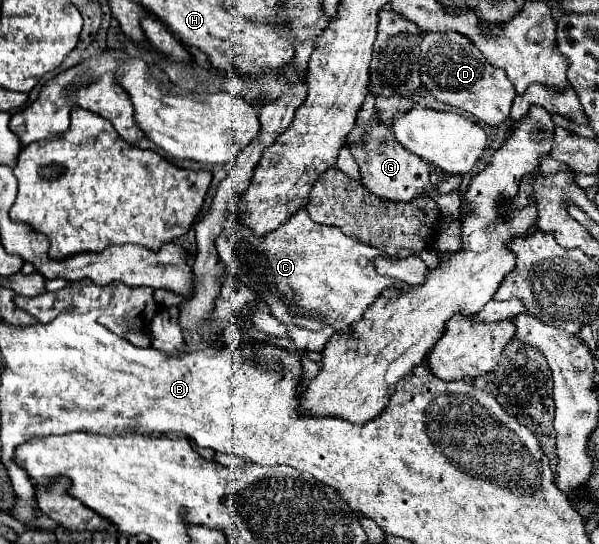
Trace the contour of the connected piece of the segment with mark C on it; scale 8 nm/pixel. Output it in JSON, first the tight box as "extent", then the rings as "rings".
{"extent":[217,207,401,333],"rings":[[[299,207],[281,225],[281,229],[275,229],[267,235],[257,235],[241,223],[233,223],[233,227],[229,227],[217,241],[217,255],[225,265],[225,273],[235,275],[243,285],[255,291],[257,299],[269,305],[277,321],[281,321],[283,325],[297,325],[311,331],[319,331],[327,325],[333,327],[337,333],[347,331],[351,323],[363,317],[365,309],[381,295],[383,289],[401,287],[397,279],[389,279],[377,273],[373,259],[385,255],[383,251],[347,237],[339,227],[327,227],[315,223],[305,207]]]}

